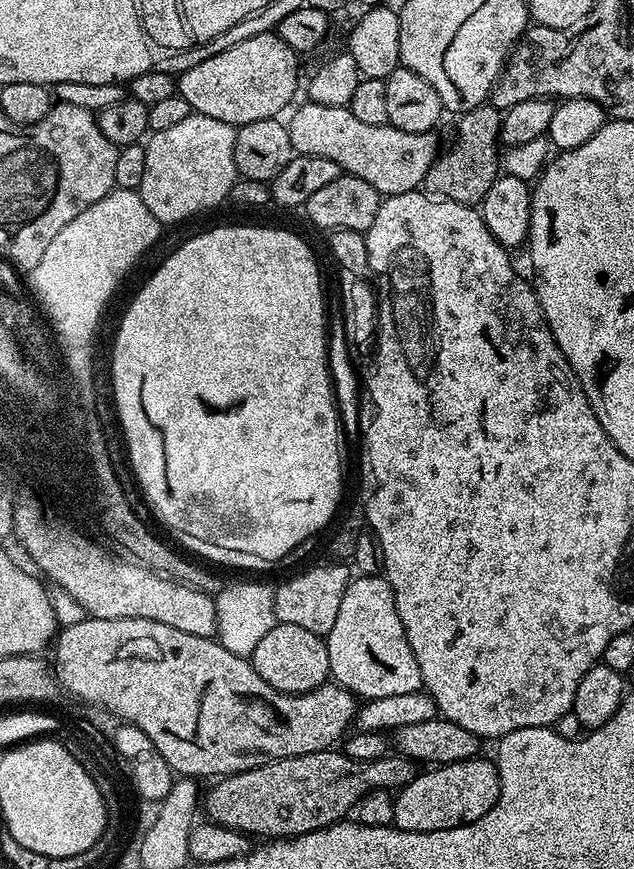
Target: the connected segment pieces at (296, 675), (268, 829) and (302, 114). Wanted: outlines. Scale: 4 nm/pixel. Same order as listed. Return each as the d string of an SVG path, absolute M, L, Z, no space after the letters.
M279 622L255 646L250 663L262 682L270 682L274 690L282 690L286 694L302 694L314 690L325 684L330 676L330 658L325 637L305 630L302 626Z
M329 750L302 754L285 760L270 760L266 764L257 764L245 772L236 772L232 776L217 779L216 784L202 796L202 812L209 821L233 828L249 837L291 838L310 834L314 830L328 828L331 824L341 823L348 811L355 809L358 803L369 793L377 790L399 790L406 787L415 776L418 768L408 757L389 754L374 762L358 762L358 758L350 758L342 750Z
M304 102L286 120L286 127L295 155L330 158L330 162L338 162L341 173L370 182L370 186L374 186L381 197L417 191L442 148L442 144L436 141L435 131L410 134L387 123L370 126L354 118L347 107L318 106L311 102Z

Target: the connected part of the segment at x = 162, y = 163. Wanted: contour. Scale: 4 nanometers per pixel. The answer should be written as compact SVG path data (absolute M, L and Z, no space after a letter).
M195 114L182 118L170 130L153 132L146 140L146 174L139 188L142 202L146 202L146 210L158 218L161 226L176 224L179 220L188 220L207 208L216 208L223 200L227 201L232 194L238 173L234 162L234 142L236 128L226 122L218 122L218 118L206 118Z

